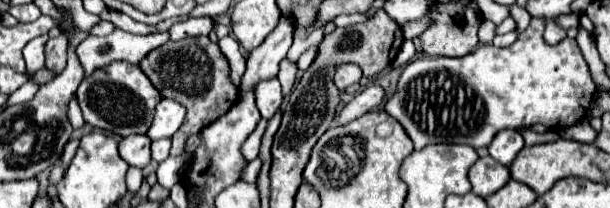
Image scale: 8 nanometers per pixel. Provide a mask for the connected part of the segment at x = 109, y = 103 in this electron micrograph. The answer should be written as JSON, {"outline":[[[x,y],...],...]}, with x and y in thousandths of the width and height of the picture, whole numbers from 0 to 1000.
{"outline":[[[185,298],[182,317],[159,337],[152,365],[133,394],[126,423],[126,481],[143,596],[185,635],[192,654],[215,654],[238,644],[244,625],[264,452],[254,433],[254,413],[248,413],[248,385],[228,317],[211,298]]]}

